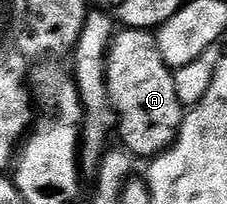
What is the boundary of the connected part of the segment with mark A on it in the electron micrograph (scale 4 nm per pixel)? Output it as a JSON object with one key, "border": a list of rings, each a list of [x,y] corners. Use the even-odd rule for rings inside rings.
{"border":[[[123,29],[111,40],[107,51],[107,84],[111,110],[117,120],[117,135],[132,156],[150,161],[175,142],[185,108],[177,97],[175,71],[161,57],[151,31]]]}

